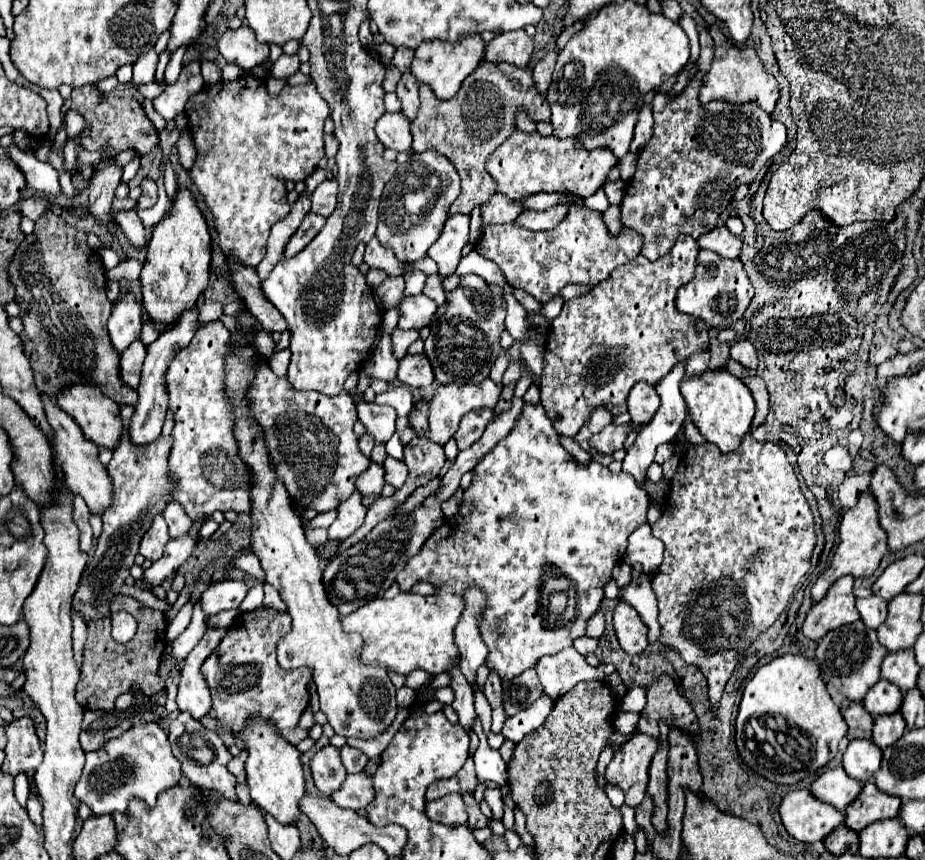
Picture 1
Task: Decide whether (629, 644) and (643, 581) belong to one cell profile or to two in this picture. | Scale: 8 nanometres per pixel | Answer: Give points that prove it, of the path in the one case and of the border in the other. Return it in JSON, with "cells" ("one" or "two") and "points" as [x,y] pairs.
{"cells":"two","points":[[620,599],[629,603],[639,613],[645,625],[647,625],[649,645]]}

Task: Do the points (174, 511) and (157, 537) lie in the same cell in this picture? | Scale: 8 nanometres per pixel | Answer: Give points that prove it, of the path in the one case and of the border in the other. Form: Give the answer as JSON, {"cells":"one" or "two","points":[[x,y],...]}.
{"cells":"two","points":[[162,514],[162,516],[165,518],[165,521],[167,522],[170,538]]}

